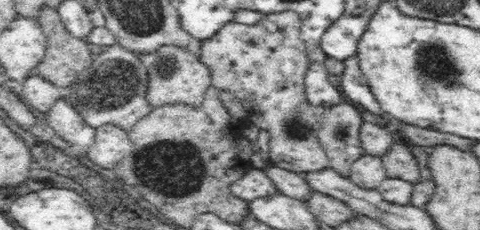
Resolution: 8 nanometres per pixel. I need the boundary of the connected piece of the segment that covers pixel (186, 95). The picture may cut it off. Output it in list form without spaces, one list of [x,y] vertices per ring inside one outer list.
[[[163,45],[153,53],[137,53],[139,60],[147,68],[147,100],[153,108],[163,105],[183,103],[190,107],[202,105],[205,91],[212,85],[207,66],[188,49]]]

